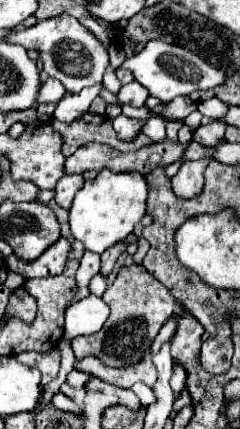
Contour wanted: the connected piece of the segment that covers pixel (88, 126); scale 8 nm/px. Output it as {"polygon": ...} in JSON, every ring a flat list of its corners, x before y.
{"polygon":[[87,112,83,118,77,118,69,124,53,120,53,128,57,128,57,132,63,136,62,153,66,158,74,154,79,146,85,146,89,142,109,144,111,148,119,150,119,140,107,116]]}

